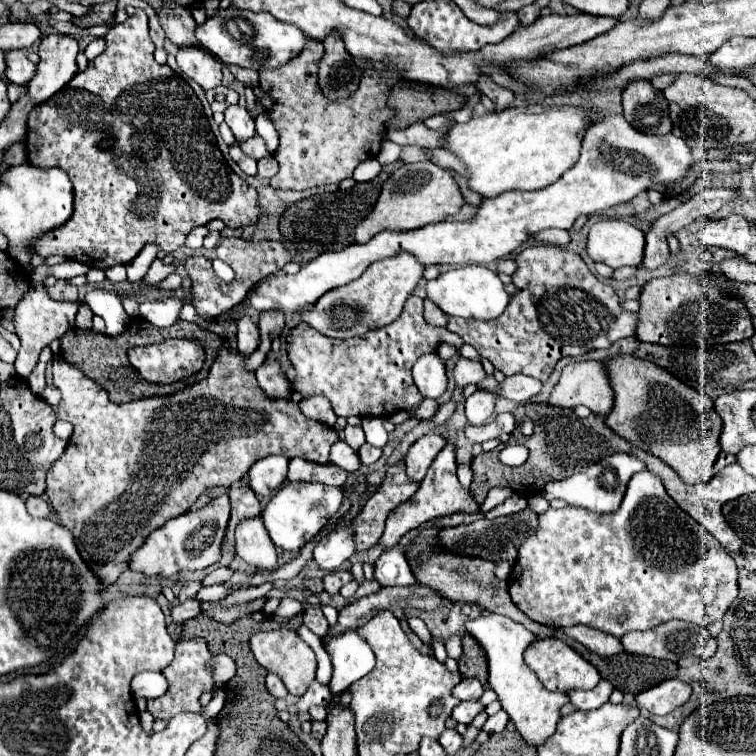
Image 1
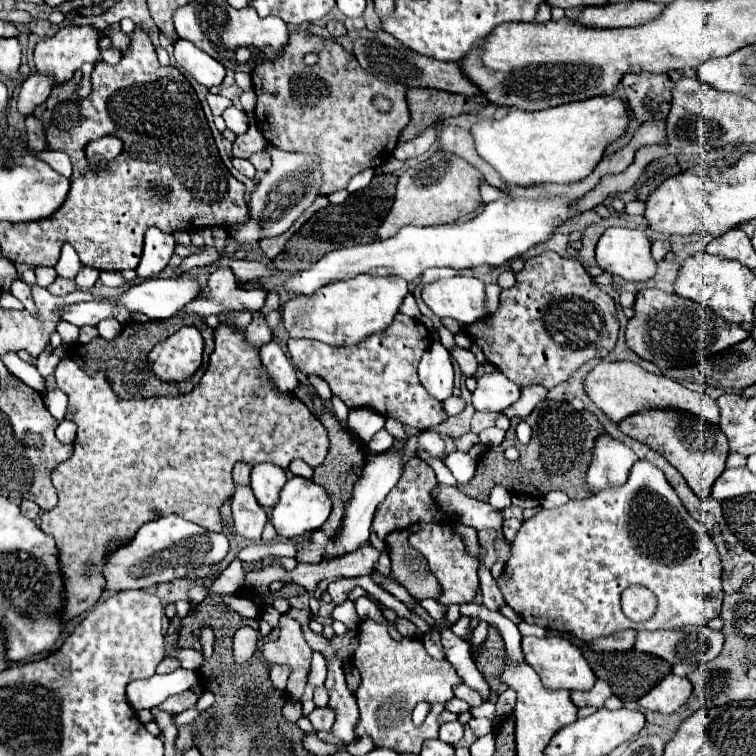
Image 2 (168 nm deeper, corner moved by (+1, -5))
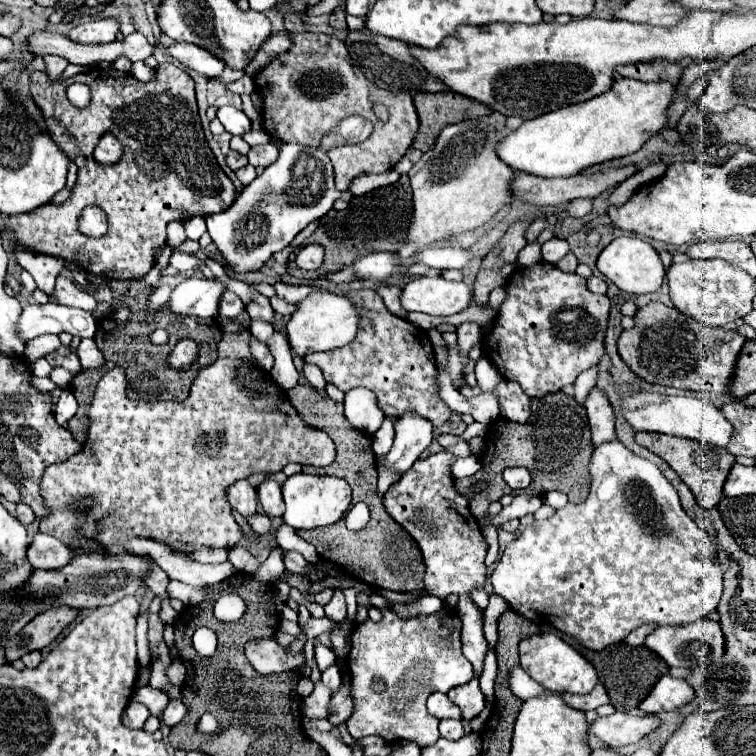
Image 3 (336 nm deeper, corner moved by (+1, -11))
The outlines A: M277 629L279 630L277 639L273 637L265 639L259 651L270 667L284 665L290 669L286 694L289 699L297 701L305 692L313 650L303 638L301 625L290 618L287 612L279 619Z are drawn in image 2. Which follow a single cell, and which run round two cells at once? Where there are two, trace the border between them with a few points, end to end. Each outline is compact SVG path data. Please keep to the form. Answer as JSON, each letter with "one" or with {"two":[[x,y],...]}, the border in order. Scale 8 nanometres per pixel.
{"A":"one"}

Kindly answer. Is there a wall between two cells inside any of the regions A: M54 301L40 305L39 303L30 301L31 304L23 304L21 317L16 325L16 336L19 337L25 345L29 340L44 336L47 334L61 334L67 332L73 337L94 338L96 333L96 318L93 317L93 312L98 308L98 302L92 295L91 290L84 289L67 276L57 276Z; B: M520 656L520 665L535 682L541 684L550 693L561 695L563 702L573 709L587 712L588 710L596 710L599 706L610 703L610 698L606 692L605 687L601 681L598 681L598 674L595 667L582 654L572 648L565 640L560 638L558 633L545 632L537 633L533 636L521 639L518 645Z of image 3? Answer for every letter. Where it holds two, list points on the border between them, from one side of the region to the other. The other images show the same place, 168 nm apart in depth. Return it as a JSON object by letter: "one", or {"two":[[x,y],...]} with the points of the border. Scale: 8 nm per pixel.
{"A":{"two":[[54,300],[63,305],[88,311],[92,315]]},"B":{"two":[[598,681],[586,693],[564,692],[561,695]]}}

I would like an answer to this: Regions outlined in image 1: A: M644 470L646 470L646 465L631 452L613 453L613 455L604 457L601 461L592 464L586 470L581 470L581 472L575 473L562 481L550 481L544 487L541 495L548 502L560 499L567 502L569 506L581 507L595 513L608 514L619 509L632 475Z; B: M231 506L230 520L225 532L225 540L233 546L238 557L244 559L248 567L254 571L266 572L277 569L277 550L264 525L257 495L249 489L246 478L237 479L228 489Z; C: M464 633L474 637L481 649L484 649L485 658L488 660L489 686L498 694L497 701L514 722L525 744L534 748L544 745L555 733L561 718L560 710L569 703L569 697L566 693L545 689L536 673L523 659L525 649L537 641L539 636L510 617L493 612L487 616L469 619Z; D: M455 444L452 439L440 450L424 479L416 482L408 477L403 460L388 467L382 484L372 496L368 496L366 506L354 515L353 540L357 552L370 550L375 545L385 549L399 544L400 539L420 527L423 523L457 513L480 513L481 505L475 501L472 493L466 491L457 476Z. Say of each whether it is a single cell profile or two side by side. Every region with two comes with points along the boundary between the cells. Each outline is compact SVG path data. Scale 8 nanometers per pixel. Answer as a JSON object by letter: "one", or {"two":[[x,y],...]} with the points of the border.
{"A":"one","B":{"two":[[260,516],[246,517],[235,527],[233,546]]},"C":"one","D":{"two":[[420,482],[415,493],[386,517],[383,531],[377,540],[378,543]]}}

